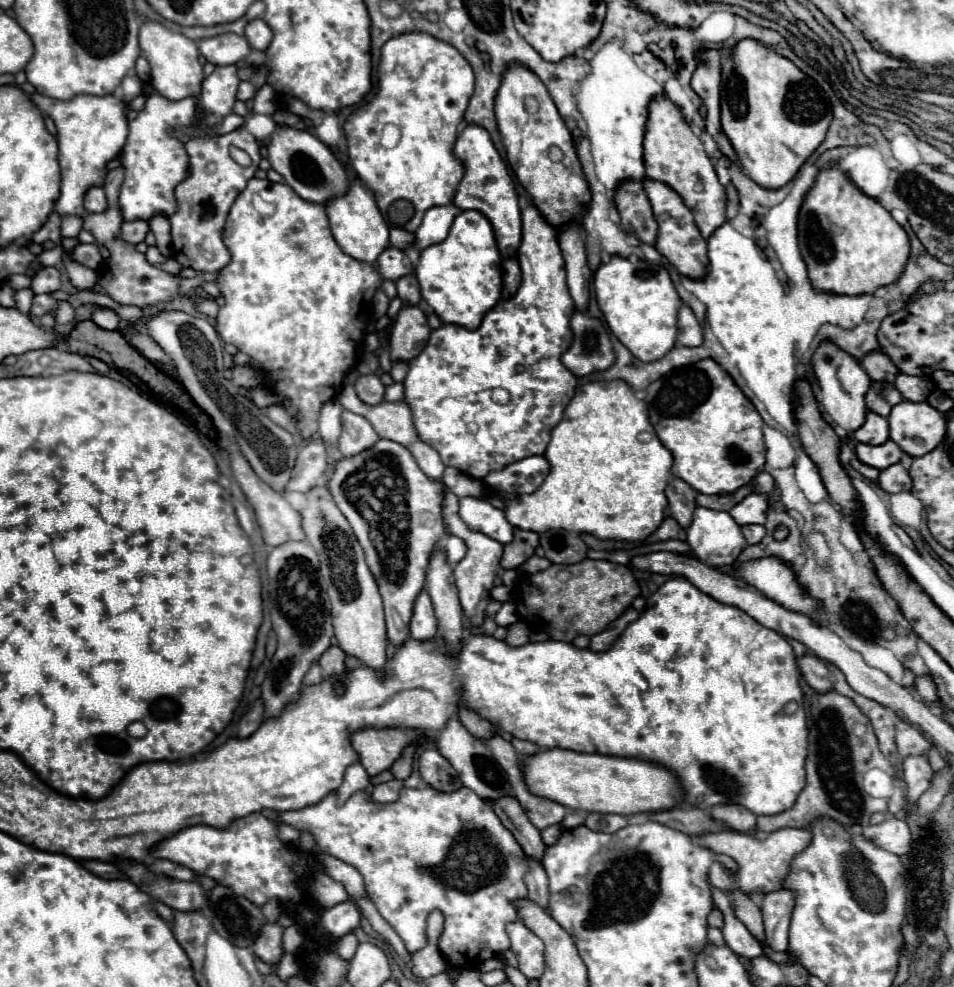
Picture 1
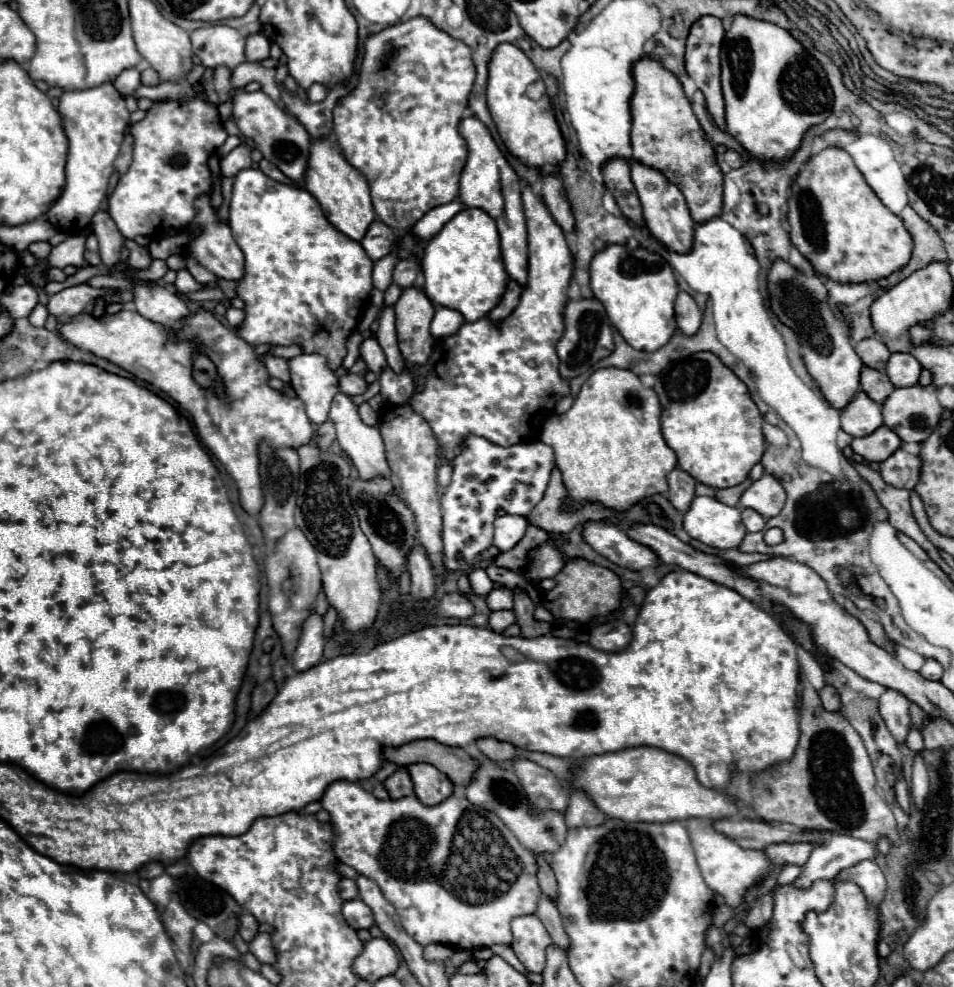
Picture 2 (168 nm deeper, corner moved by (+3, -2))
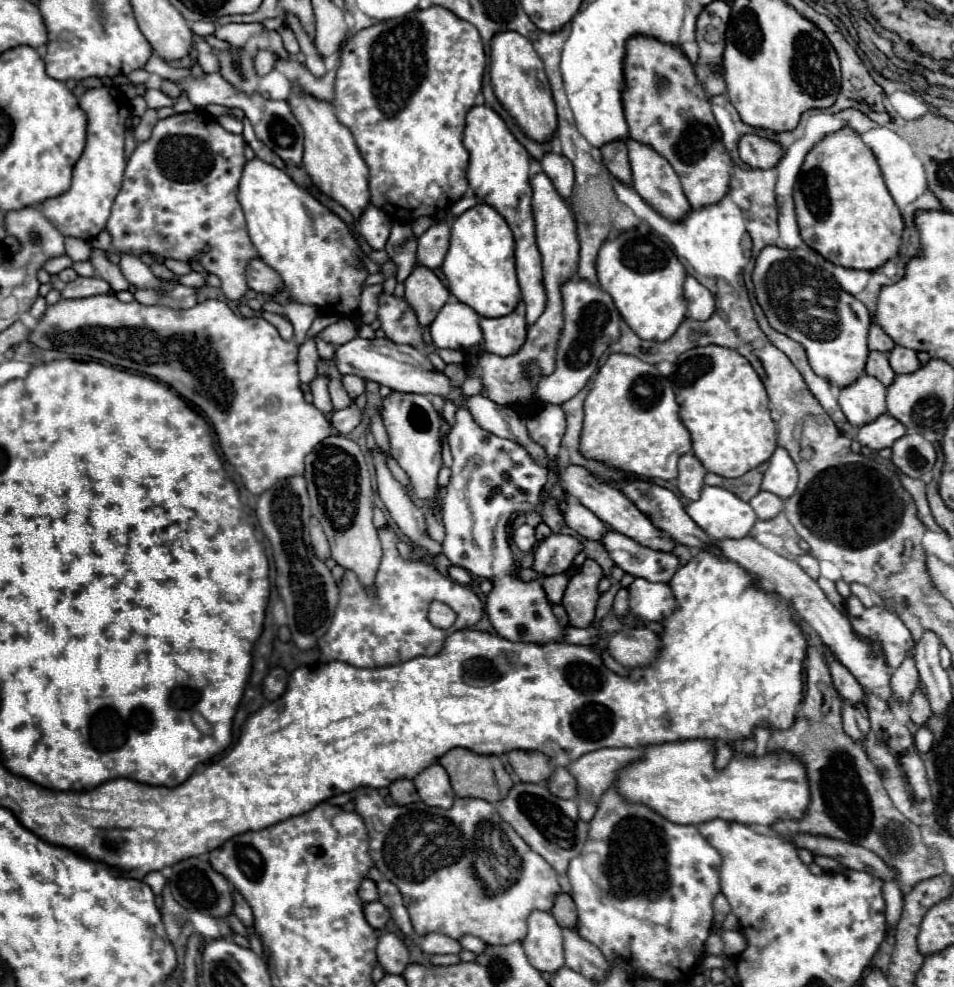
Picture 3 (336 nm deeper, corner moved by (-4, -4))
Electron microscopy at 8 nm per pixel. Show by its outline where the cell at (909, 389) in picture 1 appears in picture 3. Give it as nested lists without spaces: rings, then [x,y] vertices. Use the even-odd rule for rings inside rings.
[[[896,345],[890,353],[890,365],[894,369],[896,375],[908,375],[920,369],[920,361],[916,357],[916,353],[912,349],[902,349],[900,345]]]

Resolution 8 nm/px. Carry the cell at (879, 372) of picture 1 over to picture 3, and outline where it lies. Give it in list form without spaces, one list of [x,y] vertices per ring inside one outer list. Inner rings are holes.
[[[872,323],[870,335],[868,335],[868,349],[888,355],[894,349],[894,341],[890,341],[890,337],[886,333],[882,333],[882,329],[876,323]]]

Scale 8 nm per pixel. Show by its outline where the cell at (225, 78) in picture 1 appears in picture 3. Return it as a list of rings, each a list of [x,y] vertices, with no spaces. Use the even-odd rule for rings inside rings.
[[[206,111],[180,113],[160,119],[152,129],[152,137],[140,143],[134,149],[132,157],[128,159],[124,183],[112,205],[112,215],[106,225],[108,233],[112,235],[114,251],[128,251],[134,255],[146,251],[160,255],[164,259],[180,259],[180,261],[198,259],[208,273],[220,277],[224,295],[232,301],[238,301],[248,291],[244,267],[252,257],[256,257],[256,249],[248,239],[244,213],[236,197],[242,167],[246,163],[244,147],[246,143],[242,135],[226,131],[216,121],[216,117],[208,115]],[[206,245],[210,247],[210,251],[202,253]]]

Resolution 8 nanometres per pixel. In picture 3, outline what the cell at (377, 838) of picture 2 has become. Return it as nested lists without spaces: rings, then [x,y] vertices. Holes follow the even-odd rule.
[[[372,787],[356,789],[352,801],[356,813],[366,823],[374,867],[400,889],[416,935],[424,937],[428,933],[440,933],[452,939],[474,935],[488,945],[508,945],[524,941],[526,919],[532,911],[550,911],[554,893],[560,889],[556,871],[538,857],[538,853],[534,853],[522,837],[502,821],[502,817],[498,817],[492,803],[456,797],[450,809],[434,809],[422,801],[412,805],[386,805]]]

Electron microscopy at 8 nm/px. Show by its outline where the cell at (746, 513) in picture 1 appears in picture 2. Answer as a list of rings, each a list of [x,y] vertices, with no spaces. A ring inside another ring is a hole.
[[[765,473],[761,479],[753,481],[751,487],[743,493],[741,497],[741,505],[743,507],[751,507],[755,511],[759,511],[765,519],[779,515],[779,511],[785,505],[785,489],[781,485],[781,481],[771,475]]]

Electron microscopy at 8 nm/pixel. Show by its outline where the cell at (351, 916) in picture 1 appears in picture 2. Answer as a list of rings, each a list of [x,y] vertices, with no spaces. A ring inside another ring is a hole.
[[[361,899],[345,901],[343,917],[353,929],[369,929],[373,925],[373,911]]]

